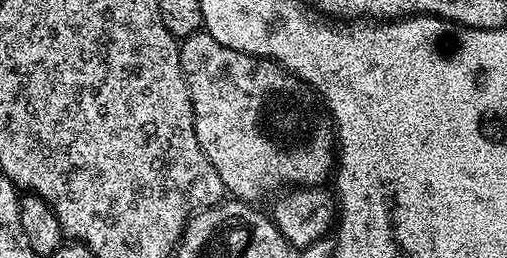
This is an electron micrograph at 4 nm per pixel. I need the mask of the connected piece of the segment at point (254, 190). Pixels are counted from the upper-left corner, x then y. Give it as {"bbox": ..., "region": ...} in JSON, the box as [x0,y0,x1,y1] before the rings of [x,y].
{"bbox":[179,29,337,205],"region":[[[206,29],[182,40],[179,56],[193,105],[197,141],[213,169],[217,169],[217,177],[221,177],[228,196],[255,205],[260,202],[258,199],[266,197],[267,191],[318,187],[332,178],[337,163],[337,140],[332,120],[321,110],[311,88],[286,71],[282,63],[229,49]]]}

